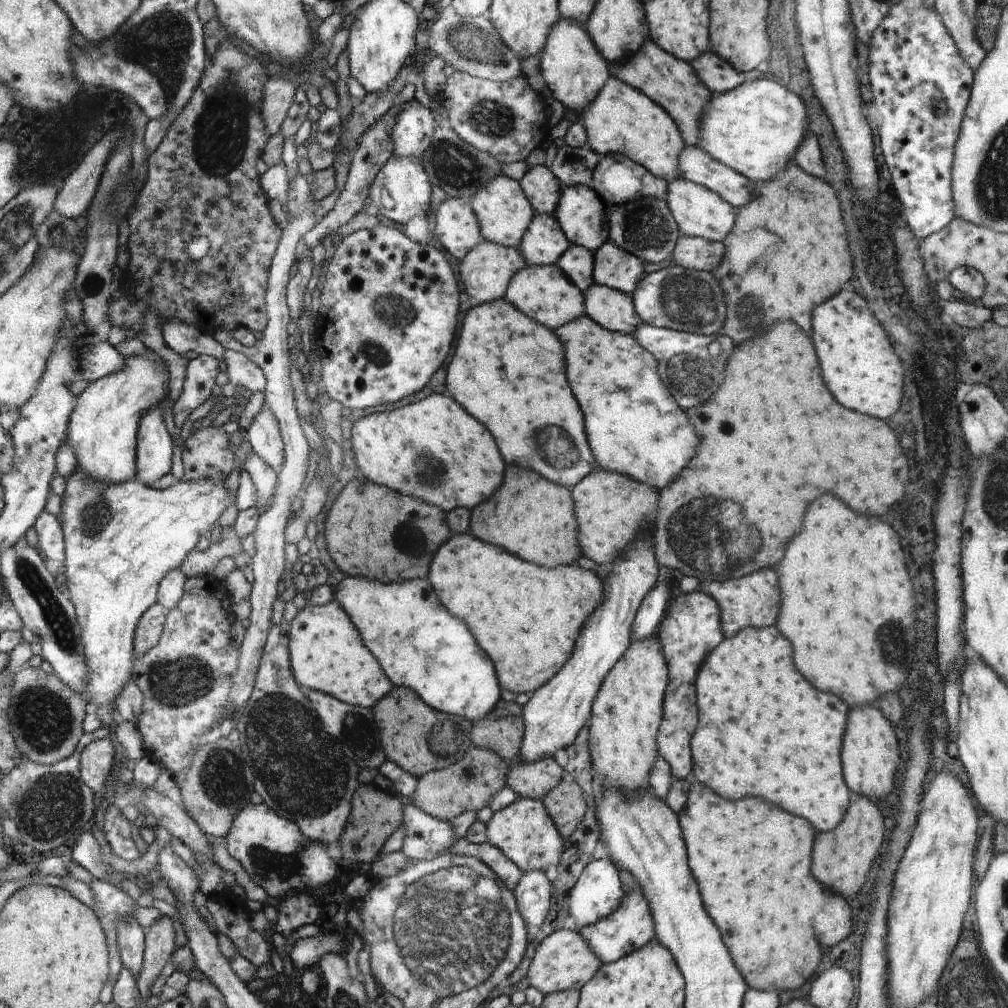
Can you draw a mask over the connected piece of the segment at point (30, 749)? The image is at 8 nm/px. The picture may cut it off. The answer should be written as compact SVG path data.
M28 666L19 670L15 676L13 699L9 717L13 724L13 733L17 738L19 749L35 763L53 765L66 760L76 750L78 739L83 734L82 722L86 712L90 710L88 702L74 692L55 672L48 674L40 667Z

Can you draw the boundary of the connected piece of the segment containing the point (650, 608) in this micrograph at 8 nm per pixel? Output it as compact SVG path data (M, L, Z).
M657 582L652 591L644 598L639 607L638 616L632 626L632 641L648 640L656 635L660 621L666 614L670 586L666 582Z

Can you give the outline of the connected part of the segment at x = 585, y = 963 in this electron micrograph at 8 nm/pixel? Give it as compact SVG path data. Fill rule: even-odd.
M561 929L550 936L546 936L532 958L530 970L527 977L530 978L530 986L538 989L548 996L564 990L580 991L598 973L603 963L596 954L592 952L592 947L588 946L583 936L578 931Z

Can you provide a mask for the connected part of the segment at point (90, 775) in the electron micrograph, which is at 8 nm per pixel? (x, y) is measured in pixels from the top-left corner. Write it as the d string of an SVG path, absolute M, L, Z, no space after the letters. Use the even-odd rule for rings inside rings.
M110 739L90 742L79 755L83 781L96 792L104 791L104 782L114 760L114 748Z

